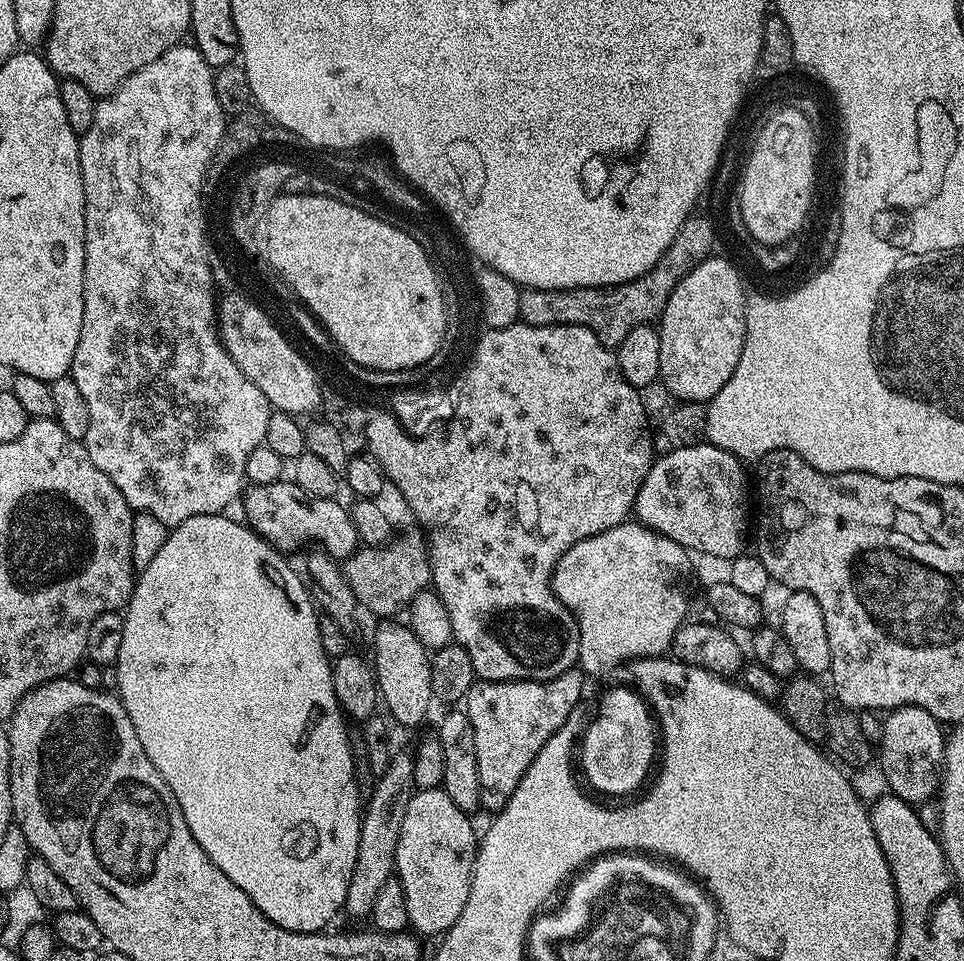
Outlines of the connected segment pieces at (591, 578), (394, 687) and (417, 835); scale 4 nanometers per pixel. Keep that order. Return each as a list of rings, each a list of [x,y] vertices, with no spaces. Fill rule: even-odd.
[[[625,522],[614,526],[610,530],[606,530],[602,534],[594,534],[574,546],[570,546],[570,550],[566,550],[566,554],[562,554],[562,558],[552,572],[552,589],[558,599],[576,617],[576,625],[580,631],[580,659],[578,664],[589,677],[600,676],[603,672],[612,672],[619,664],[625,663],[624,665],[627,665],[634,660],[650,658],[651,656],[663,656],[671,649],[674,634],[678,634],[680,627],[689,619],[688,595],[692,592],[692,586],[694,587],[694,577],[691,564],[688,561],[688,554],[689,549],[682,547],[678,542],[658,534],[653,528],[648,528],[639,522]]]
[[[384,622],[376,632],[376,660],[374,671],[379,699],[388,707],[387,715],[397,720],[404,728],[412,728],[420,724],[428,716],[434,705],[430,670],[432,661],[429,649],[418,642],[412,629],[404,622]]]
[[[443,787],[439,788],[422,788],[412,793],[410,802],[406,806],[406,818],[402,818],[402,842],[398,842],[396,847],[396,867],[395,875],[400,881],[402,890],[406,894],[406,914],[408,915],[408,923],[421,937],[436,936],[448,932],[450,926],[454,926],[454,922],[458,922],[458,914],[462,914],[462,910],[466,906],[466,898],[470,898],[470,886],[472,885],[472,867],[476,865],[476,850],[478,847],[478,832],[472,829],[469,813],[458,810],[458,806],[454,806],[454,802],[450,802],[450,794],[444,792]]]

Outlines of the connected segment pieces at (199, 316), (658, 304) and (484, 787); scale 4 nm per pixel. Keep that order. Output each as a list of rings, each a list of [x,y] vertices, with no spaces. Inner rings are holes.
[[[181,42],[177,44],[175,48],[166,50],[166,54],[154,58],[154,62],[142,66],[142,70],[130,74],[130,76],[120,84],[120,88],[117,89],[115,93],[97,99],[96,109],[94,110],[94,122],[90,122],[90,130],[86,130],[80,136],[82,186],[84,187],[84,193],[86,194],[86,214],[84,215],[86,218],[86,242],[84,243],[84,249],[86,250],[86,266],[84,267],[82,334],[78,334],[78,350],[74,350],[74,362],[72,363],[70,375],[74,378],[74,382],[78,382],[78,391],[81,392],[82,398],[86,398],[86,407],[90,409],[90,430],[86,430],[86,438],[82,443],[86,451],[90,454],[90,462],[94,462],[94,466],[98,466],[98,470],[102,470],[102,474],[106,474],[106,478],[110,478],[110,482],[114,482],[114,486],[118,486],[122,498],[126,498],[126,502],[132,509],[136,512],[154,514],[154,518],[158,518],[158,522],[162,522],[169,526],[181,524],[195,516],[214,516],[223,513],[225,511],[224,507],[226,507],[236,495],[236,499],[241,495],[242,489],[246,484],[244,478],[246,458],[250,458],[250,453],[252,453],[259,444],[264,443],[264,439],[266,438],[266,426],[270,426],[270,418],[274,411],[272,403],[266,398],[266,394],[262,394],[262,390],[258,390],[258,386],[254,382],[250,382],[246,378],[246,374],[242,374],[238,370],[238,366],[230,358],[228,351],[225,350],[224,342],[221,340],[218,331],[218,296],[217,293],[212,293],[212,268],[208,265],[210,244],[208,248],[208,236],[204,233],[204,208],[206,209],[206,204],[202,197],[206,189],[206,181],[210,176],[210,169],[214,164],[213,160],[216,156],[216,152],[223,142],[225,129],[226,117],[222,110],[222,106],[218,106],[214,69],[206,62],[206,58],[202,58],[202,54],[195,46],[188,42]]]
[[[693,214],[686,222],[682,222],[682,230],[674,234],[674,242],[670,242],[666,254],[662,254],[662,258],[658,258],[656,265],[646,274],[625,284],[614,284],[610,288],[524,288],[520,293],[520,320],[530,326],[562,326],[563,324],[586,326],[594,330],[594,334],[603,344],[615,350],[620,347],[622,338],[626,338],[626,334],[634,330],[634,326],[659,321],[670,294],[674,294],[674,286],[678,286],[680,279],[690,274],[694,266],[698,266],[703,260],[713,255],[715,248],[712,247],[715,244],[715,226],[706,217]]]
[[[579,667],[553,680],[481,680],[470,686],[466,711],[474,725],[474,746],[478,750],[480,807],[486,813],[501,812],[514,794],[530,762],[572,712],[584,692],[586,676]]]

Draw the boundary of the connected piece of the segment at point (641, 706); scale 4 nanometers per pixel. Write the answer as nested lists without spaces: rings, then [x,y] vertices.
[[[614,688],[608,691],[603,696],[592,722],[589,724],[589,726],[587,723],[580,742],[580,751],[582,750],[582,768],[591,786],[594,789],[610,796],[622,796],[624,794],[630,794],[636,791],[643,784],[650,770],[650,766],[654,758],[654,738],[656,739],[656,726],[652,717],[651,709],[649,708],[647,701],[644,700],[644,698],[635,689],[633,689],[632,691],[628,688]]]

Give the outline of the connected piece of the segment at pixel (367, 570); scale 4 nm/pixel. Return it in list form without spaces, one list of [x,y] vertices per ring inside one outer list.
[[[412,532],[409,536],[393,539],[387,546],[360,546],[343,561],[346,582],[359,603],[380,618],[396,618],[405,611],[417,594],[432,582],[432,564],[428,560],[428,546],[423,535]]]

